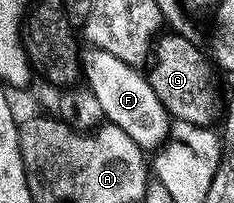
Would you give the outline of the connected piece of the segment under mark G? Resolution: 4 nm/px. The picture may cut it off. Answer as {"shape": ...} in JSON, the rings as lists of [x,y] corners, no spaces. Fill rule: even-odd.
{"shape":[[[171,31],[165,32],[155,42],[154,56],[150,61],[152,70],[147,70],[146,76],[148,82],[154,87],[154,95],[160,100],[164,110],[168,112],[169,118],[208,127],[213,124],[211,121],[216,117],[216,81],[212,78],[212,69],[208,66],[208,61],[204,58],[200,47],[197,42],[187,41],[186,38]]]}

